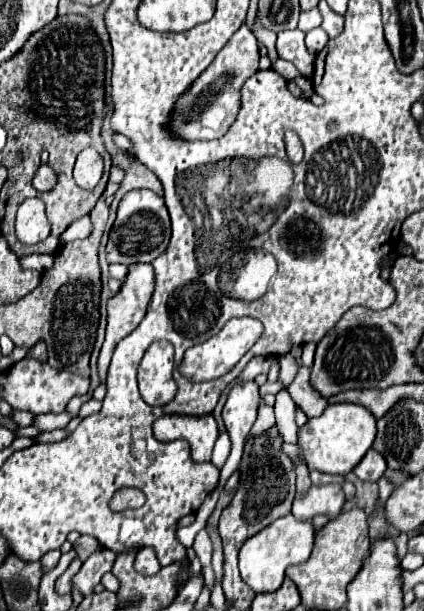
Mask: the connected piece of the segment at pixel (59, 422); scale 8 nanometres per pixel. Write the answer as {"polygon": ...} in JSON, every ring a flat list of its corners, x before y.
{"polygon":[[64,410,64,412,60,412,60,414,40,414,40,416,36,416,34,426,38,426,40,430,54,430,54,428,64,428,64,426,68,426,70,420,72,420,70,412]]}

